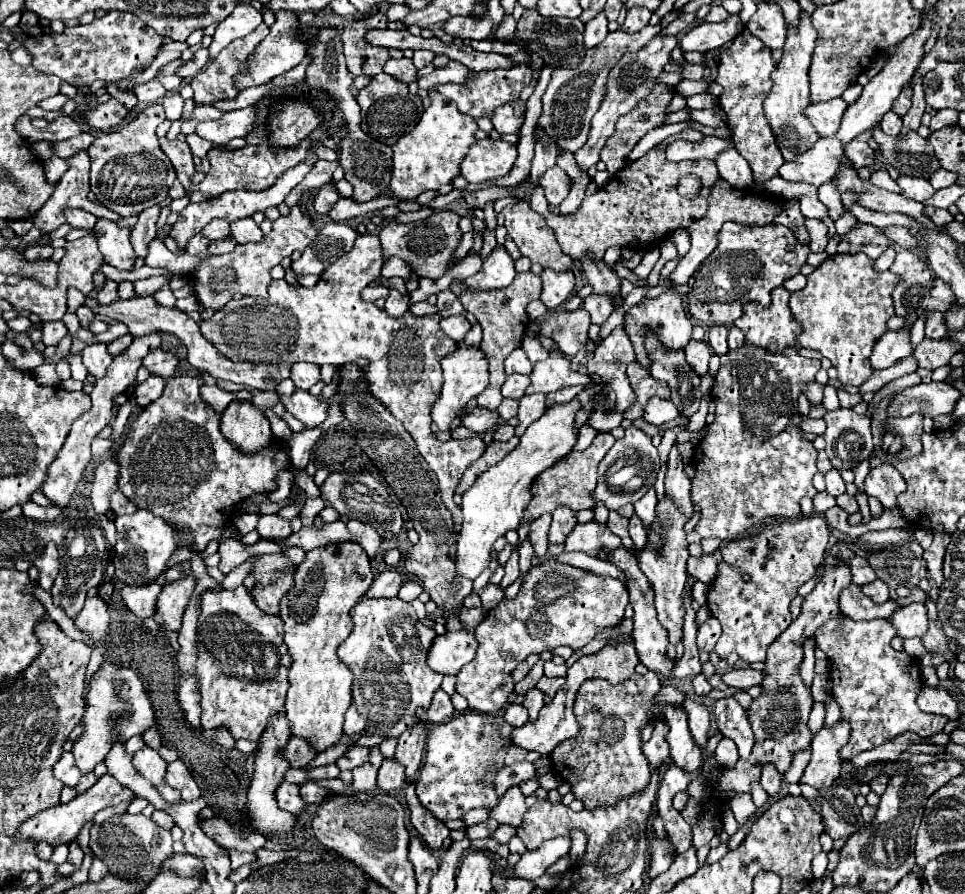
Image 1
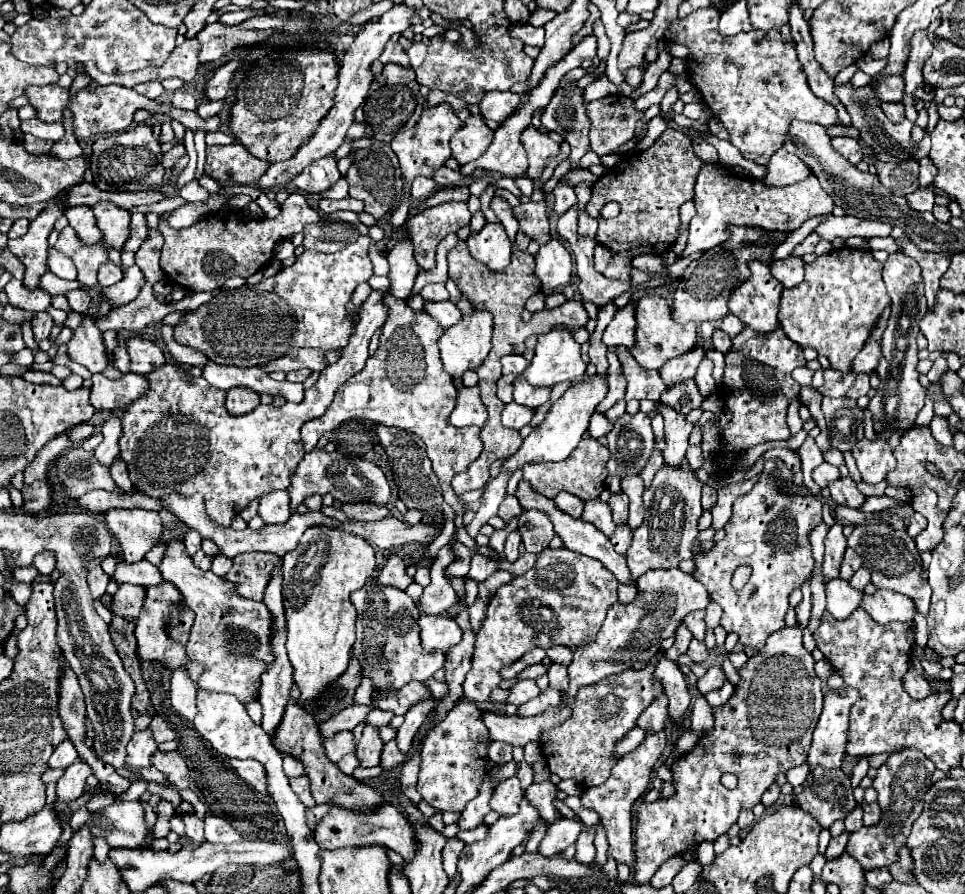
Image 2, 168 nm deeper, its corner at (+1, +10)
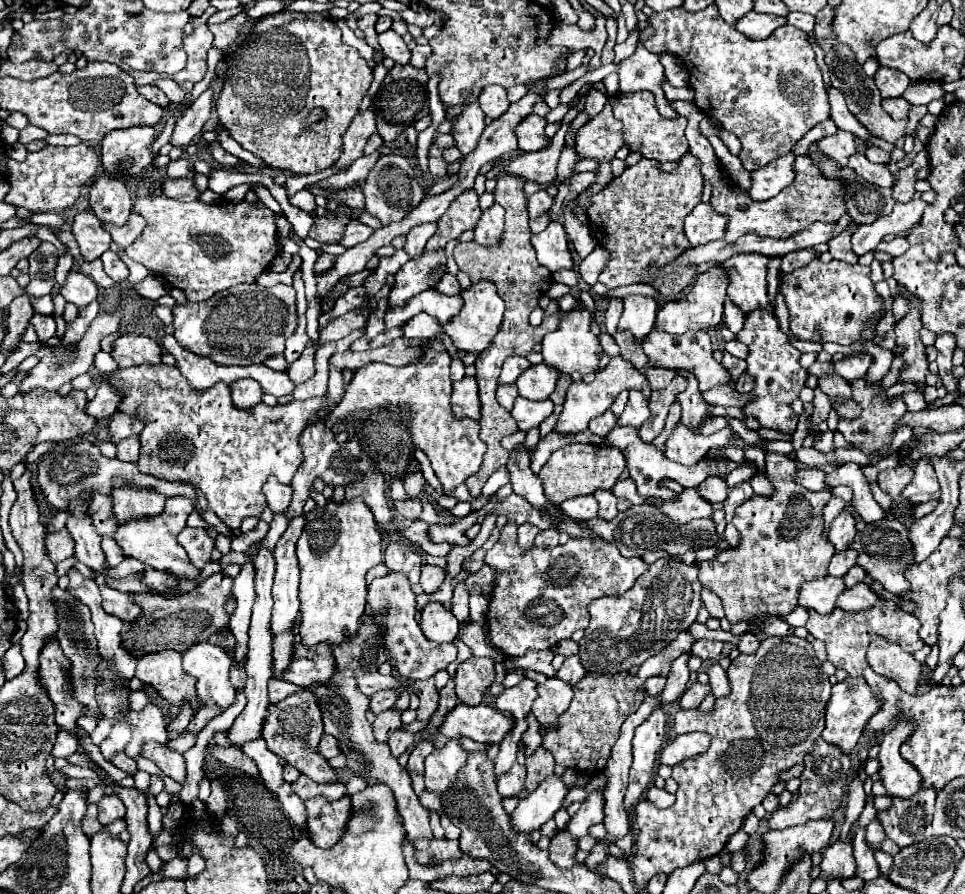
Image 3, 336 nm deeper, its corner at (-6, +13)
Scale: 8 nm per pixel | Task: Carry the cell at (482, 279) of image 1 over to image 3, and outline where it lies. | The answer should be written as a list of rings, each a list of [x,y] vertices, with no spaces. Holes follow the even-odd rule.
[[[497,203],[489,211],[485,211],[475,225],[473,241],[483,247],[499,245],[499,241],[503,237],[503,215],[505,215],[505,211]]]

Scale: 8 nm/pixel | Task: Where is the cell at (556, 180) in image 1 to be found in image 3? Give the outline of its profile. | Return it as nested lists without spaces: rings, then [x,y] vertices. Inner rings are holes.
[[[531,113],[529,117],[525,117],[515,133],[517,133],[517,141],[519,141],[519,149],[527,151],[527,149],[545,149],[549,145],[549,137],[545,135],[545,117],[539,117],[535,113]]]

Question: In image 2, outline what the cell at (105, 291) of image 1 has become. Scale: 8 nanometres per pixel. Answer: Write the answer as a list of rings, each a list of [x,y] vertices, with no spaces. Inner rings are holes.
[[[104,262],[98,270],[98,282],[100,286],[112,286],[116,282],[122,280],[122,268],[112,264],[112,262]]]

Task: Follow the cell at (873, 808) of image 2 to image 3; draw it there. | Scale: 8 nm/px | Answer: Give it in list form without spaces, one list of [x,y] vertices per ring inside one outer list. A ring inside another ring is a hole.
[[[921,789],[921,793],[909,799],[893,799],[893,805],[877,813],[877,819],[885,827],[885,833],[899,847],[919,843],[931,835],[931,819],[936,790]]]

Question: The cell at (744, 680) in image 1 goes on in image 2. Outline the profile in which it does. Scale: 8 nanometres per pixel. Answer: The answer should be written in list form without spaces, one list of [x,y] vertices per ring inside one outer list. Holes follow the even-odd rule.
[[[714,666],[714,668],[710,668],[702,678],[698,678],[696,688],[698,688],[700,694],[708,694],[710,690],[720,688],[720,684],[724,684],[724,680],[726,680],[726,676],[724,676],[724,672],[720,670],[720,666]]]

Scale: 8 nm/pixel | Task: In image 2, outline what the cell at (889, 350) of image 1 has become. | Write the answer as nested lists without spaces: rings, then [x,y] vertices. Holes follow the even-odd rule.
[[[868,342],[858,356],[852,360],[852,372],[862,374],[862,372],[874,372],[880,360],[880,344],[878,342]]]

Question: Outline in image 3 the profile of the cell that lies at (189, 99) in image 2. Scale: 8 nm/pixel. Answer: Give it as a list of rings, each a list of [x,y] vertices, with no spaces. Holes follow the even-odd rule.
[[[169,77],[167,79],[159,79],[153,85],[157,85],[171,99],[171,103],[179,103],[179,105],[185,103],[185,91],[173,79],[169,79]]]

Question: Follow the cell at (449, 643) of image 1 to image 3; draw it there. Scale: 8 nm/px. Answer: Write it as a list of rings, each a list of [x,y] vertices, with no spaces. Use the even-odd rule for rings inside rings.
[[[427,603],[421,611],[421,629],[435,643],[451,643],[459,633],[457,617],[441,603]]]

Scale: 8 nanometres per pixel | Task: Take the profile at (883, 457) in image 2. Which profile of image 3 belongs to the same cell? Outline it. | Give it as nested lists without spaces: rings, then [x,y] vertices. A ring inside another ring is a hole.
[[[865,377],[863,379],[857,379],[857,381],[851,381],[851,389],[853,389],[853,399],[863,407],[861,415],[857,419],[839,419],[839,427],[837,431],[847,439],[851,441],[853,447],[861,449],[867,457],[871,457],[871,465],[879,463],[881,459],[885,457],[875,457],[881,449],[889,447],[891,441],[893,441],[893,435],[895,435],[895,425],[899,423],[899,419],[903,417],[903,413],[907,413],[907,407],[903,403],[901,397],[895,397],[891,403],[887,403],[887,395],[883,389],[879,389],[879,385],[867,385]]]

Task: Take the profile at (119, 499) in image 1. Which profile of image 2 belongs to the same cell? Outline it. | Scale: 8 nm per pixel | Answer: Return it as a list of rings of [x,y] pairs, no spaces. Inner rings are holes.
[[[120,456],[110,464],[110,474],[112,474],[112,480],[116,482],[116,486],[122,488],[124,492],[128,492],[132,488],[132,482],[130,482],[128,470],[126,470],[126,464],[124,464],[124,460]]]

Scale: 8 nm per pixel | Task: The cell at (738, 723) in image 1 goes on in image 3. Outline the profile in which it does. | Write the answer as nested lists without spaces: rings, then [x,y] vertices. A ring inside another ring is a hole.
[[[713,663],[709,669],[707,669],[707,675],[709,675],[709,683],[711,683],[711,687],[717,691],[717,689],[721,689],[721,693],[717,691],[713,691],[713,695],[715,697],[719,697],[719,695],[727,695],[729,693],[729,679],[727,679],[727,673],[721,669],[721,665],[719,663]]]

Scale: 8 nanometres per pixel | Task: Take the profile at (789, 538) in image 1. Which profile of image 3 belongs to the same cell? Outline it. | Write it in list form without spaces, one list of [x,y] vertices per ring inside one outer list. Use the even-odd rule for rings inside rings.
[[[767,453],[765,473],[773,485],[773,497],[753,495],[751,499],[747,499],[743,505],[737,507],[733,517],[733,525],[739,531],[741,545],[729,547],[709,561],[695,561],[695,565],[699,565],[701,585],[709,587],[713,593],[721,597],[725,607],[725,617],[731,623],[745,621],[753,625],[769,617],[787,617],[797,605],[799,585],[803,585],[803,581],[813,581],[815,577],[827,577],[829,561],[835,555],[833,545],[823,539],[823,513],[821,513],[825,503],[831,499],[831,491],[803,489],[803,485],[795,481],[795,473],[797,473],[795,461],[781,453]]]

